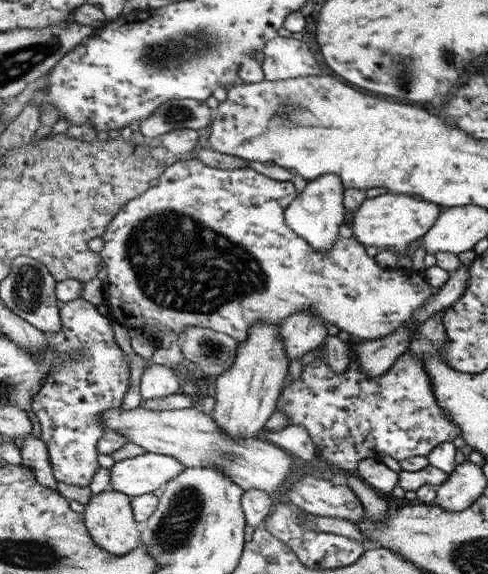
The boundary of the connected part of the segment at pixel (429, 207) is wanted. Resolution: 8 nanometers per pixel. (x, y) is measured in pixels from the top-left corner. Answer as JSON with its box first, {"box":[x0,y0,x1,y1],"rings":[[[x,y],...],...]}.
{"box":[351,193,441,254],"rings":[[[388,193],[376,198],[366,199],[353,215],[351,230],[354,239],[363,246],[377,246],[378,248],[395,248],[406,254],[406,250],[413,241],[421,239],[433,226],[441,215],[441,208],[433,202],[419,200],[415,196]]]}

